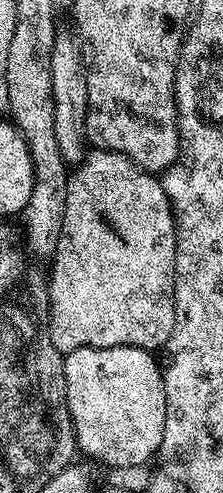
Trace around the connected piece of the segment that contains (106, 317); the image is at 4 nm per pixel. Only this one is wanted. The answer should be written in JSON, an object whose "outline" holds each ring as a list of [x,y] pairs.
{"outline":[[[94,150],[81,164],[69,173],[66,182],[66,205],[62,219],[62,233],[59,234],[54,248],[54,269],[48,272],[50,290],[50,318],[48,327],[52,346],[60,353],[67,354],[82,347],[134,347],[147,350],[169,345],[170,335],[174,333],[174,267],[176,266],[176,234],[174,233],[174,210],[162,189],[162,181],[119,152]]]}

